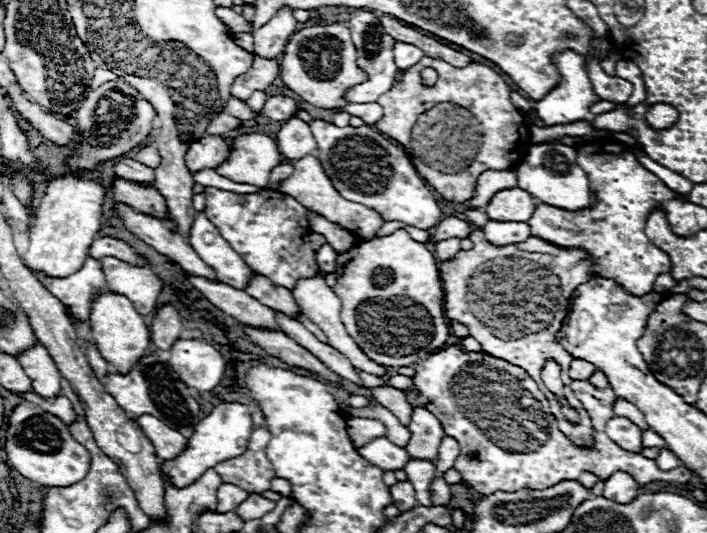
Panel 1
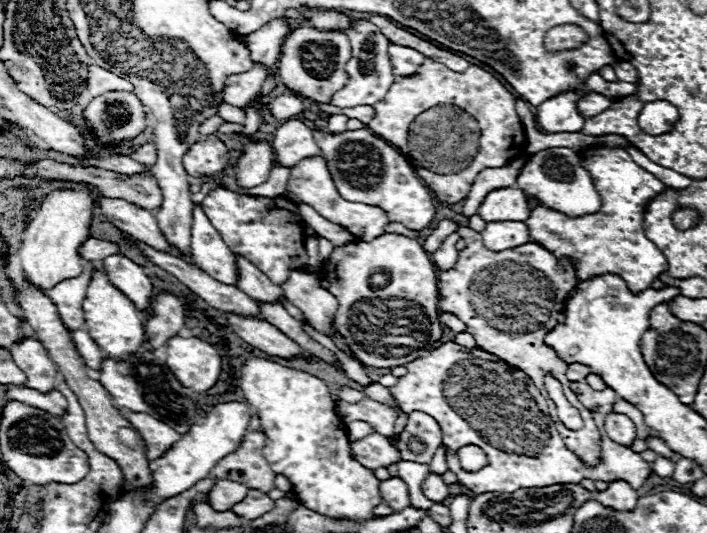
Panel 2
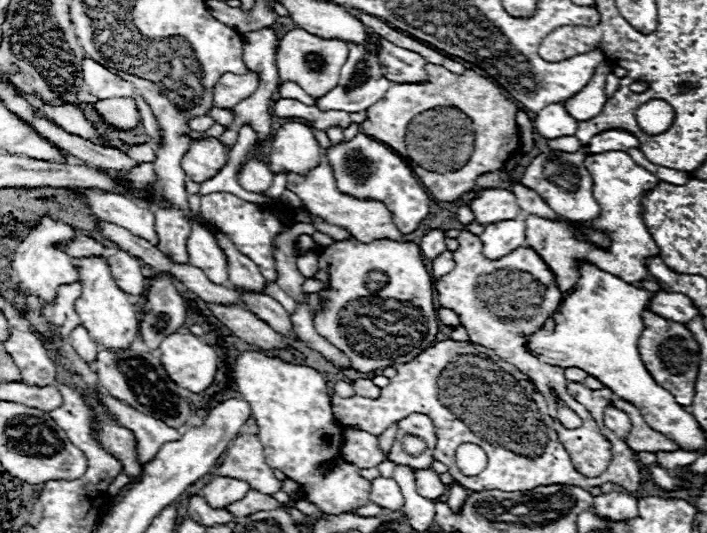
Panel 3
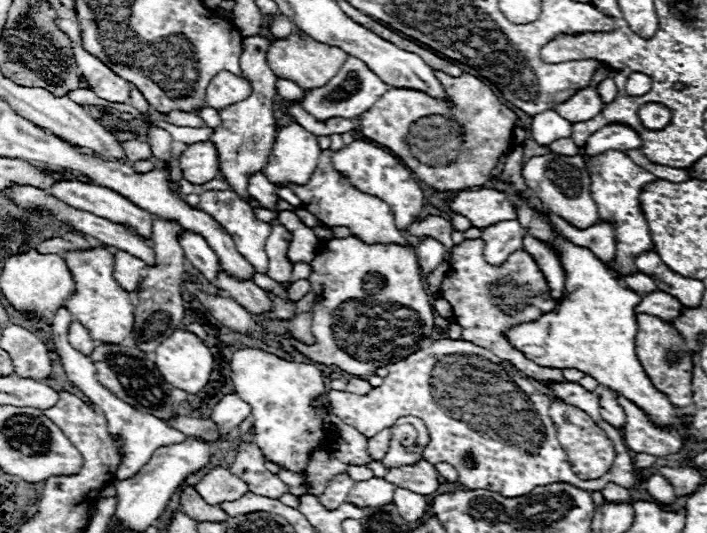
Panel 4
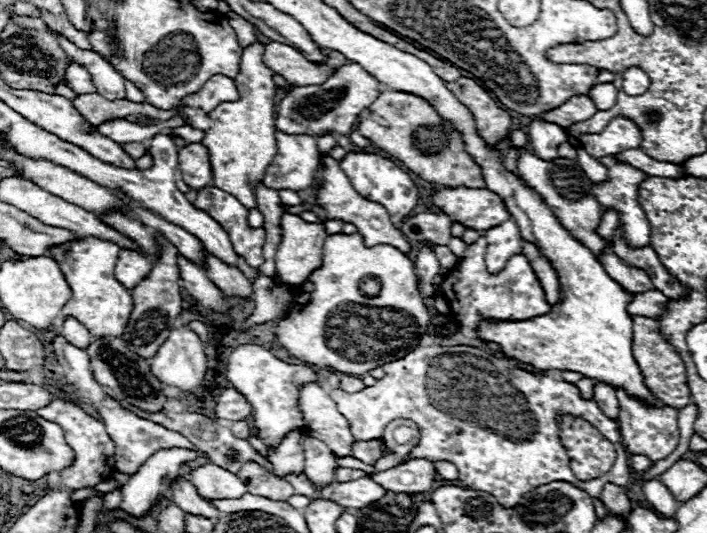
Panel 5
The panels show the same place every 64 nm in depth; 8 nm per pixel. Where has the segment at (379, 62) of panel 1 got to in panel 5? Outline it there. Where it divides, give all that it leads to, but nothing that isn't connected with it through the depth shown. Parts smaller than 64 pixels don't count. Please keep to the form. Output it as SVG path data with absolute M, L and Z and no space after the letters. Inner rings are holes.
M348 62L334 76L330 76L326 84L292 88L292 92L288 92L278 104L276 130L294 132L294 134L304 132L310 136L324 136L326 130L348 134L358 114L382 94L382 88L384 86L374 76L370 76L360 64Z

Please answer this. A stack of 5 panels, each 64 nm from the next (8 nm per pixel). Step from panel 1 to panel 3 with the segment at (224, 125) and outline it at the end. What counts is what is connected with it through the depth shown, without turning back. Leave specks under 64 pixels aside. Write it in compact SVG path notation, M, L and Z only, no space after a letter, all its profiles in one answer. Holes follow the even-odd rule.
M200 116L188 120L188 126L195 131L205 131L209 129L215 121L209 116Z

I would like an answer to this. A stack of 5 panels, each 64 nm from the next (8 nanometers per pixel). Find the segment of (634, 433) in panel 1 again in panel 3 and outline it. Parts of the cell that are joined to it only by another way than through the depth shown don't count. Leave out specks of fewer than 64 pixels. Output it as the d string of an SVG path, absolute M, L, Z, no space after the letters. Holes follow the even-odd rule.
M608 404L606 410L604 410L604 424L606 424L606 428L610 428L610 432L614 432L620 440L626 440L626 436L630 434L630 418L628 418L622 410L614 408L612 404Z

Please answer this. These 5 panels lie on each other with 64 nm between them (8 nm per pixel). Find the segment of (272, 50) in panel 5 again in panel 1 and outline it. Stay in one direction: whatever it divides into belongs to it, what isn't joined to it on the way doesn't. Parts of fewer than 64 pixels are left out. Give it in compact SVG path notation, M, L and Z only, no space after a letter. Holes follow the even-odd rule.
M332 22L326 26L310 26L294 32L280 58L280 78L306 102L318 108L346 106L344 94L366 80L366 72L356 64L356 46L350 30L344 22Z

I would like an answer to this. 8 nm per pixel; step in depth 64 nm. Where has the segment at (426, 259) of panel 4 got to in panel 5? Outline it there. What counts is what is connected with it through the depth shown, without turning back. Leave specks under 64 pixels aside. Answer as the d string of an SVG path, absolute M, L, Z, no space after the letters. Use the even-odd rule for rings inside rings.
M424 244L414 260L416 264L416 276L418 276L418 286L422 296L434 296L434 284L432 278L438 274L440 262L436 254L432 252L432 244Z

